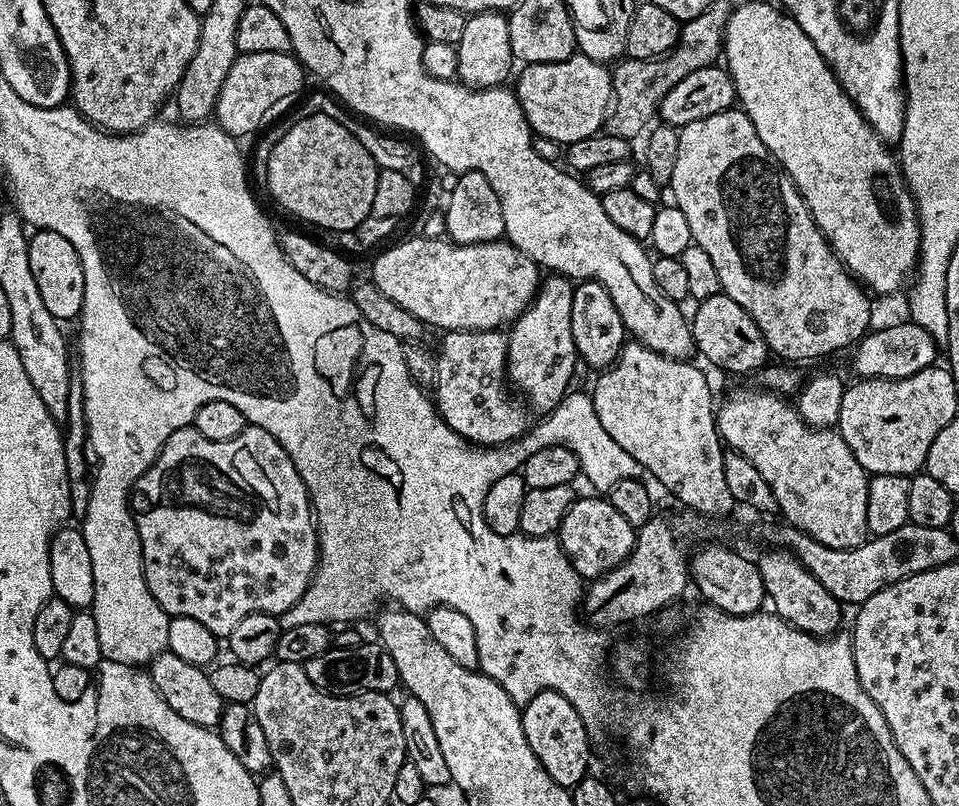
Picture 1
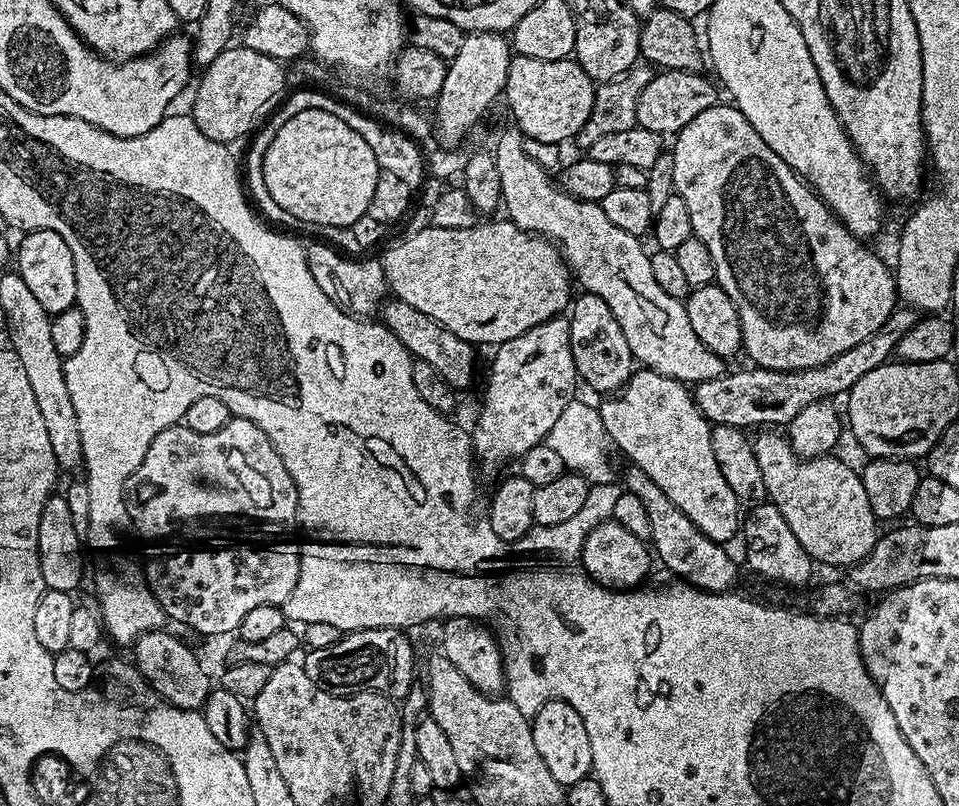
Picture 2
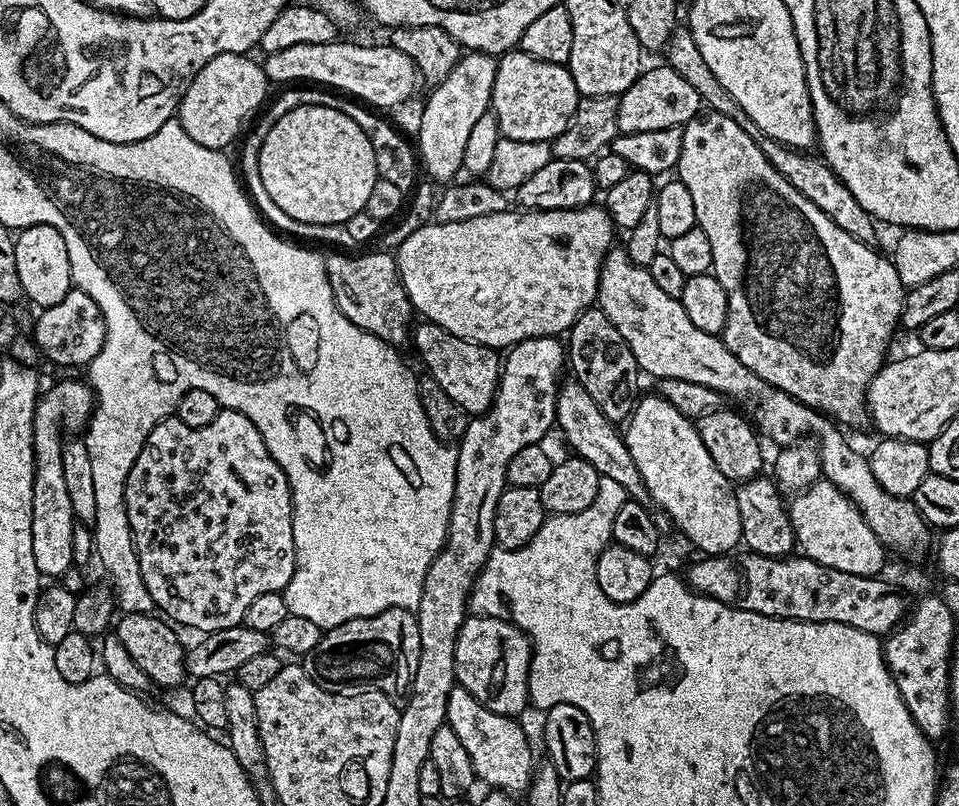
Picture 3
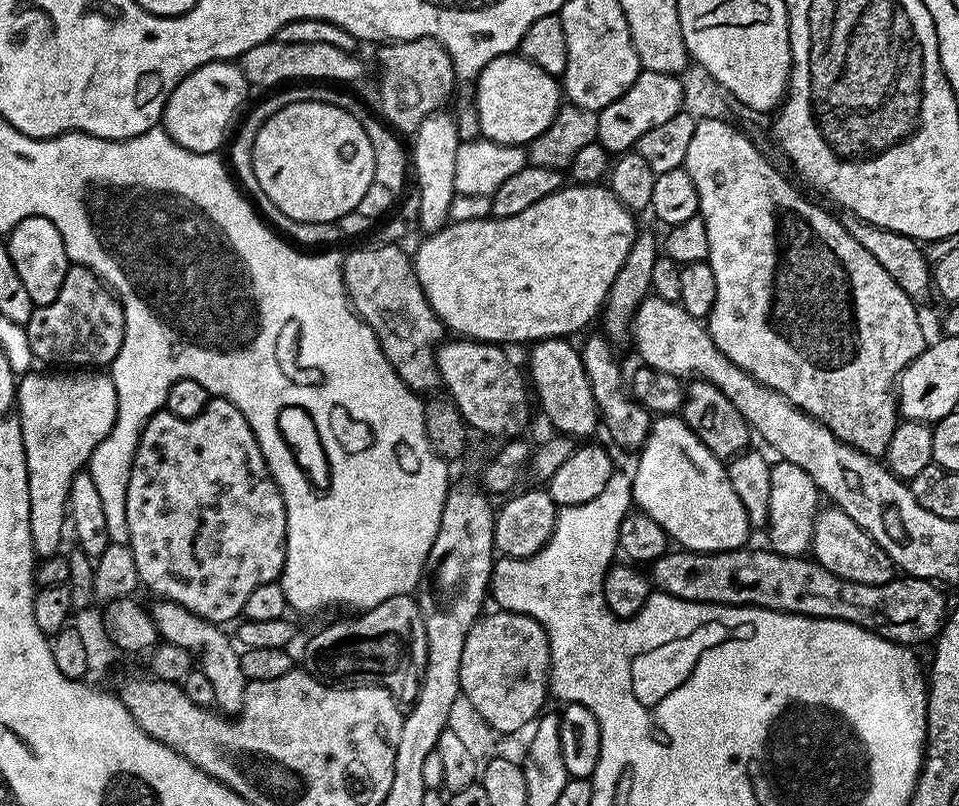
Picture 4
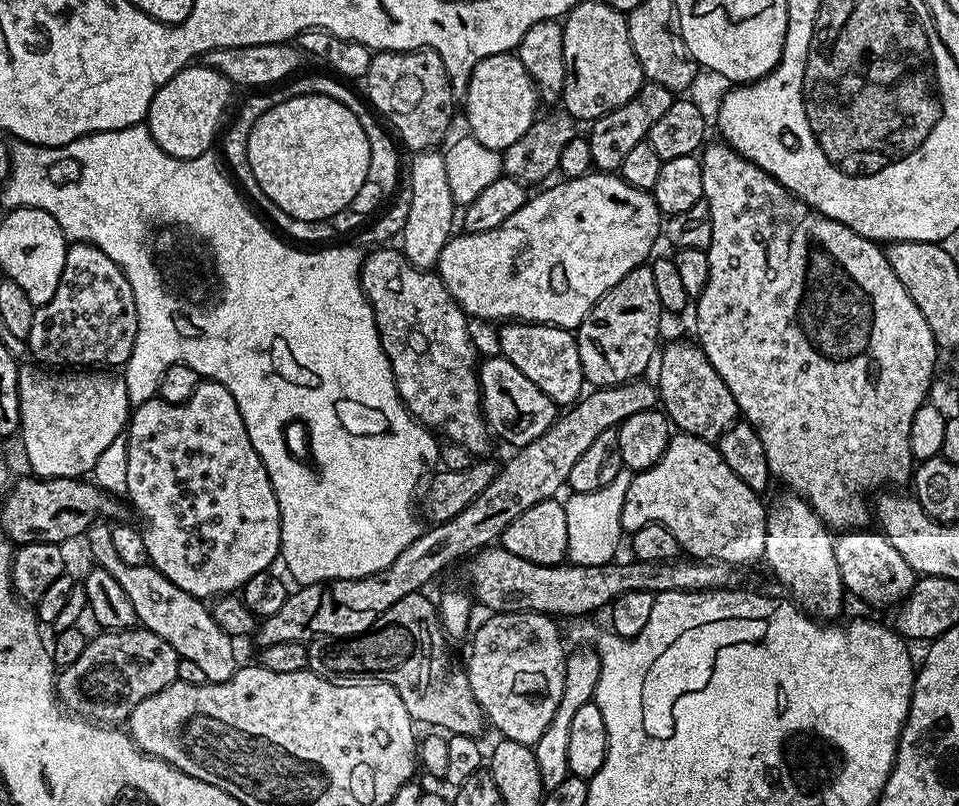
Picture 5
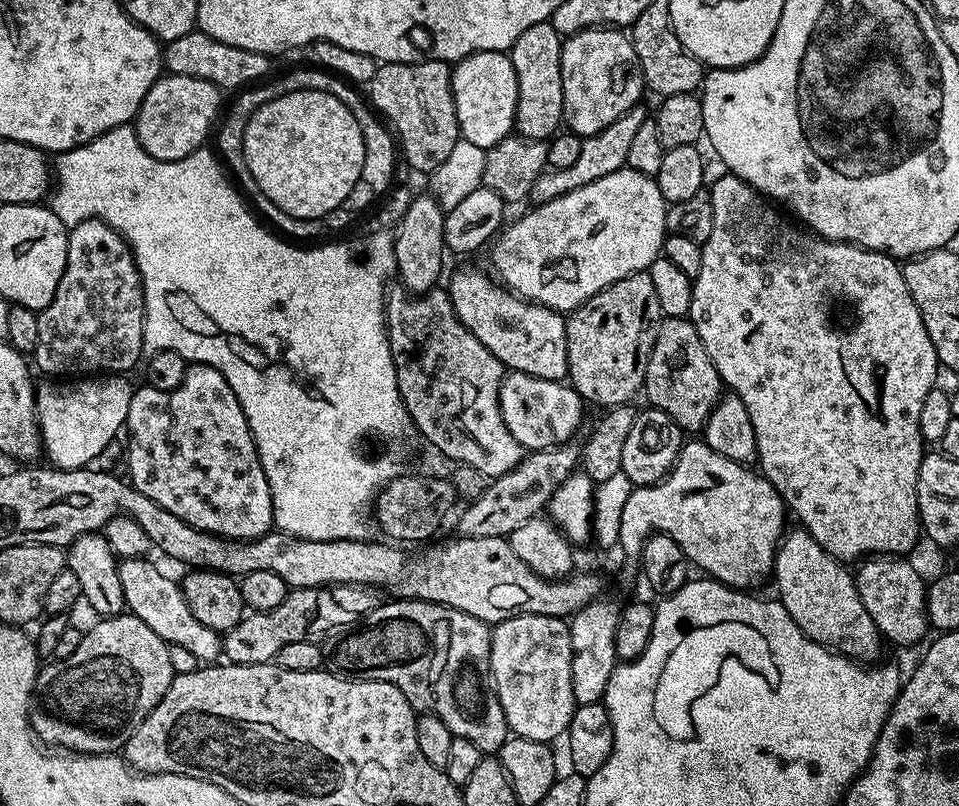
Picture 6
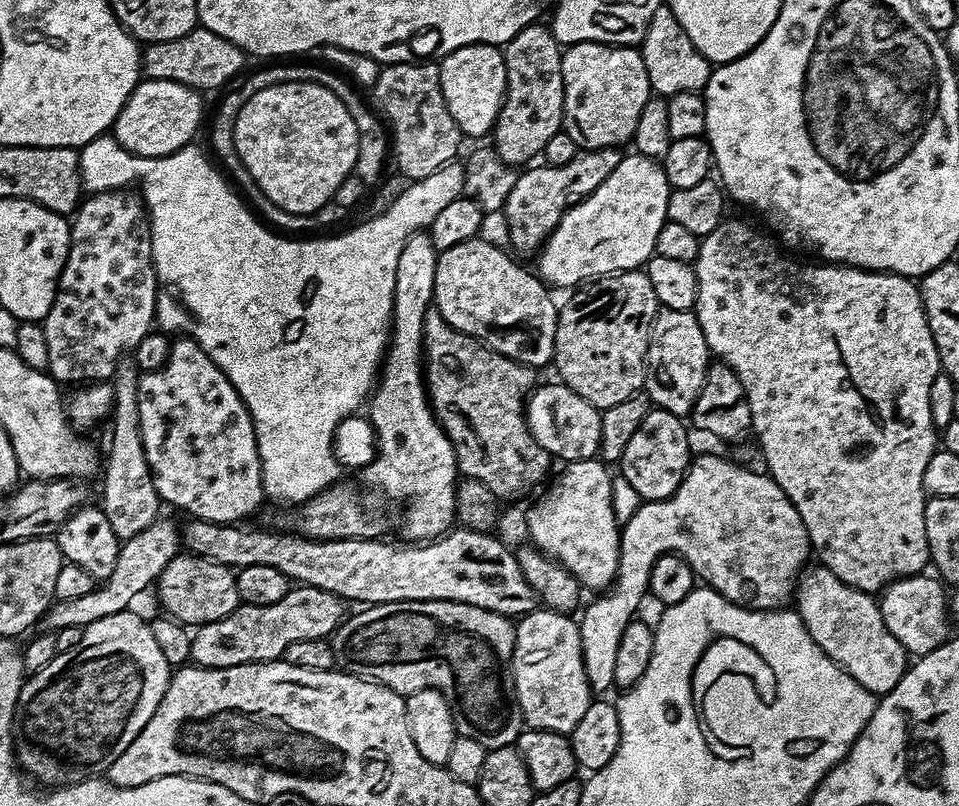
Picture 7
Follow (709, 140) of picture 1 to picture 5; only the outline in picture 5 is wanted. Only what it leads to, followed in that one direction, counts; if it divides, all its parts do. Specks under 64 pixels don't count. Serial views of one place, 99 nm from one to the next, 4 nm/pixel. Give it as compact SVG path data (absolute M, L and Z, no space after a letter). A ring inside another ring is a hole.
M717 142L717 144L712 144L712 145L710 145L710 144L711 144L711 143L709 143L709 144L708 144L708 145L707 145L707 147L705 147L705 148L704 148L704 149L703 149L703 152L702 152L702 155L701 155L701 156L700 156L700 165L701 165L701 166L702 166L702 190L703 190L703 191L704 191L704 198L703 198L703 200L704 200L704 201L705 201L705 202L706 202L706 203L707 203L707 204L708 204L708 205L709 205L709 206L710 206L710 222L714 222L714 238L713 238L713 239L712 239L712 241L711 241L711 242L710 242L710 246L709 246L709 247L708 247L708 248L707 248L707 249L706 249L706 251L707 251L707 254L708 254L708 258L709 258L709 280L708 280L708 281L706 281L706 282L705 282L705 288L704 288L704 289L703 289L703 290L701 290L701 292L700 292L700 295L699 295L699 296L697 296L697 297L695 297L695 300L694 300L694 308L695 308L695 304L696 304L696 336L697 336L697 337L696 337L696 336L695 336L695 339L696 339L696 340L697 340L697 341L698 341L698 343L699 343L699 345L700 345L700 348L701 348L701 349L702 349L702 351L704 351L704 353L705 353L705 354L706 354L706 358L710 358L710 366L714 366L714 370L718 370L718 374L719 374L719 375L720 375L720 377L721 377L721 378L722 378L722 382L726 382L726 386L730 386L730 394L734 394L734 402L735 402L735 403L736 403L736 407L737 407L737 409L738 409L738 412L739 412L739 415L740 415L740 416L741 416L741 417L743 417L743 419L744 419L744 420L745 420L745 421L747 421L747 423L749 423L749 424L751 424L751 426L752 426L752 429L753 429L753 430L754 430L754 431L756 431L756 433L757 433L757 434L758 434L758 438L762 438L762 446L763 446L763 447L764 447L764 448L765 448L765 449L766 449L766 462L767 462L767 463L768 463L768 465L769 465L769 466L770 466L770 470L771 470L771 471L772 471L772 475L773 475L773 477L775 477L775 479L776 479L776 480L777 480L777 481L778 481L778 480L779 480L779 479L780 479L780 480L781 480L781 482L782 482L782 483L784 483L784 485L783 485L783 487L784 487L784 488L785 488L785 489L788 489L788 490L791 490L791 491L793 491L793 492L795 492L795 493L796 493L796 495L797 495L797 496L800 496L800 497L802 497L802 498L803 498L803 500L806 500L806 501L807 501L807 502L808 502L808 505L810 505L810 507L811 507L811 508L813 508L813 510L814 510L814 511L816 511L816 512L817 512L817 513L818 513L818 514L819 514L819 516L820 516L820 520L821 520L821 522L823 522L823 524L824 524L824 525L826 525L826 527L828 527L828 528L829 528L829 530L856 530L856 529L859 529L859 528L860 528L860 527L861 527L861 526L864 526L864 525L867 525L867 524L864 524L864 523L866 523L866 522L867 522L867 520L870 520L870 504L869 504L869 501L868 501L868 504L867 504L867 502L866 502L866 501L864 501L864 500L863 500L863 496L864 496L864 495L866 495L866 494L867 494L867 492L872 492L872 491L873 491L873 492L872 492L872 493L875 493L875 492L876 492L876 491L877 491L877 490L884 490L884 489L887 489L887 488L888 488L888 487L889 487L889 486L896 486L896 485L892 485L892 484L904 484L904 483L906 483L906 482L907 482L907 480L908 480L908 483L909 483L909 481L911 481L911 480L912 480L912 479L913 479L913 476L914 476L914 457L913 457L913 454L912 454L912 451L911 451L911 450L910 450L910 422L914 422L914 414L915 414L915 413L916 413L916 412L917 412L917 411L918 411L918 409L920 409L920 408L921 408L921 406L923 406L923 405L924 405L924 403L925 403L925 402L926 402L926 401L927 401L927 400L928 400L928 399L929 399L929 396L928 396L928 387L930 387L930 386L931 386L931 384L932 384L932 371L934 371L934 370L935 370L935 368L936 368L936 352L937 352L937 353L938 353L938 345L937 345L937 342L936 342L936 339L935 339L935 338L933 338L933 336L932 336L932 331L931 331L931 330L930 330L930 326L926 326L926 318L922 318L922 310L918 310L918 306L914 306L914 298L910 298L910 294L906 294L906 286L902 286L902 282L898 282L898 277L896 277L896 275L894 275L894 270L890 270L890 262L889 262L889 261L888 261L888 259L887 259L887 258L886 258L886 254L885 254L885 253L884 253L884 248L883 248L883 247L881 247L881 245L880 245L880 244L879 244L879 243L877 243L877 241L874 241L874 240L868 240L868 239L867 239L867 238L865 238L865 237L864 237L864 236L863 236L863 235L862 235L862 234L858 234L858 233L857 233L857 232L855 232L855 231L854 231L854 230L850 230L850 229L849 229L849 228L847 228L847 227L846 227L846 226L842 226L842 222L838 222L838 221L837 221L837 220L831 220L831 219L830 219L830 218L826 218L826 217L825 217L825 216L824 216L824 215L823 215L823 214L821 214L821 212L815 212L815 210L813 210L813 208L810 208L810 207L808 207L808 205L807 205L807 204L804 204L804 203L803 203L803 202L802 202L802 201L800 201L800 199L798 199L798 198L797 198L797 196L793 196L793 195L792 195L792 193L790 193L790 192L787 192L787 190L785 190L785 188L783 188L783 186L782 186L782 185L781 185L781 184L779 184L779 182L778 182L778 181L777 181L777 180L776 180L776 179L774 179L774 177L772 177L772 176L767 176L767 175L766 175L766 173L764 173L764 171L762 171L762 170L761 170L761 168L759 168L759 166L757 166L757 165L756 165L756 164L755 164L755 163L754 163L754 162L750 162L750 161L749 161L749 160L747 160L747 159L746 159L746 158L745 158L745 156L739 156L739 154L738 154L738 153L736 153L736 151L735 151L735 150L734 150L734 149L732 149L732 148L729 148L729 147L728 147L728 145L727 145L727 144L725 144L725 143L723 143L723 142Z

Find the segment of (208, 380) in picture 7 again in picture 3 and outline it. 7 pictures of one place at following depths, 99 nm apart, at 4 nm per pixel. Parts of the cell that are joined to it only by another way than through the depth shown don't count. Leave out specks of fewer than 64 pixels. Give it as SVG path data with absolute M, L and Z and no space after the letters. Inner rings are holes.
M221 408L218 418L214 418L214 422L197 428L186 426L186 422L182 422L174 414L162 422L158 422L158 426L154 426L154 430L150 430L150 434L126 478L124 501L126 502L126 514L130 518L130 530L136 543L138 562L142 570L142 582L146 582L146 590L150 590L153 605L173 625L179 626L181 629L193 628L194 631L200 632L199 634L207 634L226 630L235 624L242 624L246 609L250 607L250 602L254 602L254 598L258 598L261 594L283 592L294 574L296 547L292 533L292 491L288 485L286 474L278 466L278 462L274 462L270 450L266 450L266 442L262 442L262 434L258 434L254 422L250 422L250 418L246 418L246 414L235 412L229 408Z

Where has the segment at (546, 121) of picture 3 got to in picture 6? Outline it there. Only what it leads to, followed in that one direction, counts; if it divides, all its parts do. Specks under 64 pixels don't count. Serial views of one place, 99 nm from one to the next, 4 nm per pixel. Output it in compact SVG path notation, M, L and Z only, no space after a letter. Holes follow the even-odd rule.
M471 52L455 61L451 73L454 110L462 139L487 150L513 135L518 106L518 78L514 78L511 55L508 52Z

